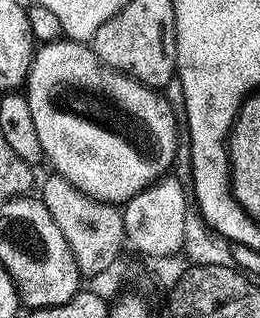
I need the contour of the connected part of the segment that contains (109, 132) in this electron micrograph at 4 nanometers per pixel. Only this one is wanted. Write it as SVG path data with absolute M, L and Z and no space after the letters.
M59 39L47 41L39 44L34 50L34 57L30 60L30 73L26 77L24 92L28 99L28 107L32 107L32 120L36 122L36 135L40 135L40 147L45 160L54 164L53 172L74 184L80 191L86 193L94 200L106 201L108 204L121 206L130 201L137 193L153 184L159 177L167 172L166 169L174 161L174 156L178 153L178 133L174 128L179 128L179 118L168 107L165 96L161 92L155 91L148 85L141 85L126 73L119 73L116 69L109 69L99 57L94 53L89 44L81 41L69 39Z

